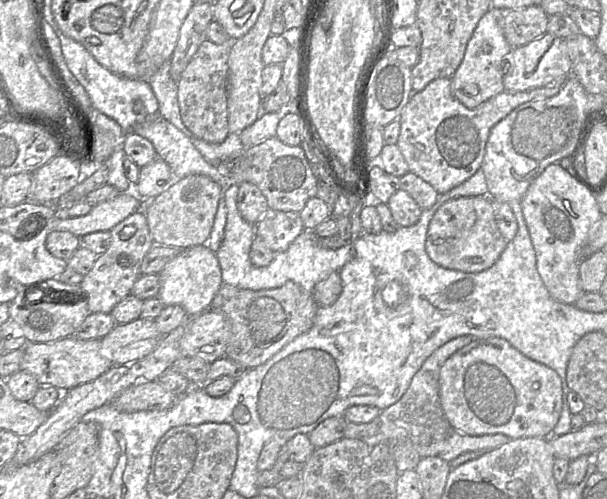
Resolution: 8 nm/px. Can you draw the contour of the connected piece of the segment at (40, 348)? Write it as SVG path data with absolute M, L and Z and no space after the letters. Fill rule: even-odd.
M65 337L43 343L28 342L23 350L20 370L32 374L40 386L54 386L60 391L90 382L112 367L111 361L102 353L101 339Z

